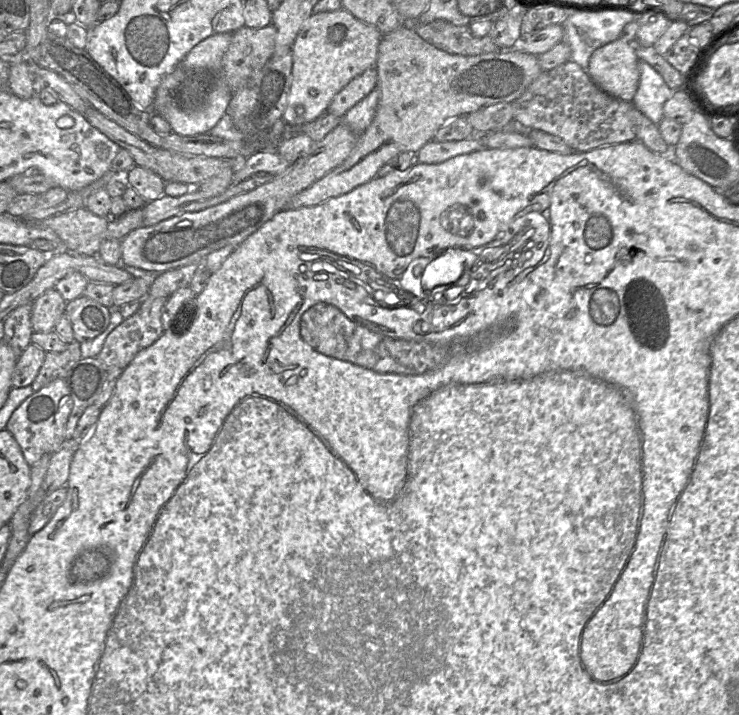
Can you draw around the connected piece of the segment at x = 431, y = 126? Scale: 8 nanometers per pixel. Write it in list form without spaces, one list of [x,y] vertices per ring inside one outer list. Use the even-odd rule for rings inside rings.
[[[403,23],[396,30],[382,35],[376,61],[379,100],[374,118],[358,136],[357,143],[345,161],[308,188],[294,195],[288,209],[311,207],[330,198],[346,194],[377,176],[378,170],[389,160],[402,153],[415,153],[433,140],[438,129],[449,121],[468,116],[487,106],[518,99],[543,71],[538,56],[519,47],[475,56],[450,54],[427,43],[408,25]]]

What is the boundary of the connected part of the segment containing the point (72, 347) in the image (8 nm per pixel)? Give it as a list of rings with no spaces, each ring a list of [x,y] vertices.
[[[73,341],[62,352],[46,352],[44,363],[31,384],[34,392],[54,380],[66,378],[73,365],[82,359],[80,345],[80,342]]]

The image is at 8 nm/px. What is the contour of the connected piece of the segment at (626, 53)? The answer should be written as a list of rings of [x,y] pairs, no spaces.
[[[618,38],[599,47],[590,56],[586,71],[602,91],[632,102],[640,80],[636,43]]]

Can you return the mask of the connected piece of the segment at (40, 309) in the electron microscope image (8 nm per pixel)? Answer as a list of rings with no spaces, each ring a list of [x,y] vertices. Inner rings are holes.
[[[54,288],[40,295],[32,304],[33,332],[48,333],[53,331],[65,313],[66,304],[67,301]]]

